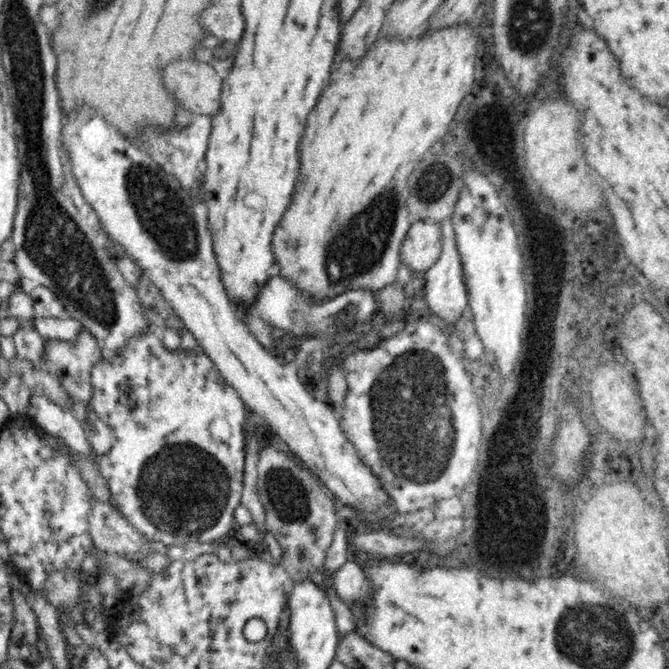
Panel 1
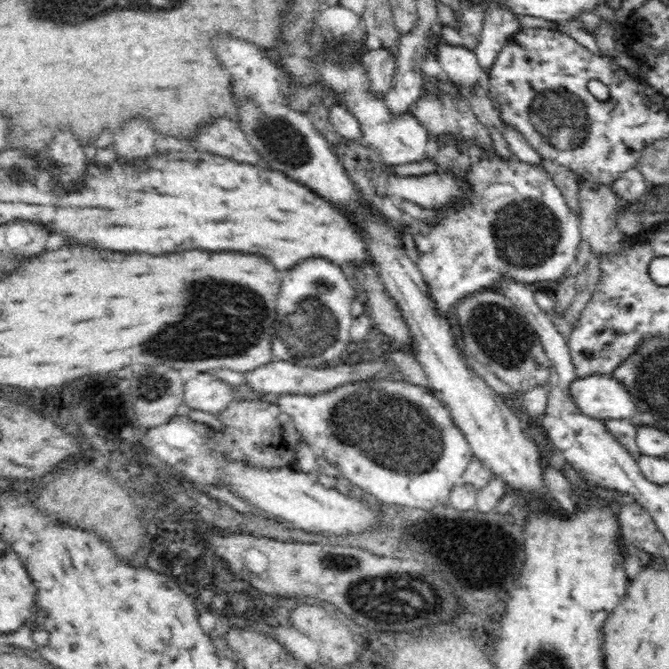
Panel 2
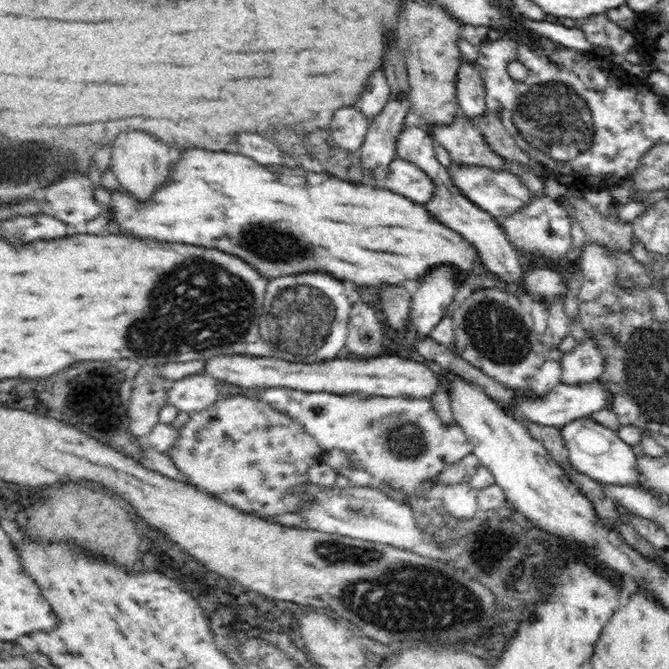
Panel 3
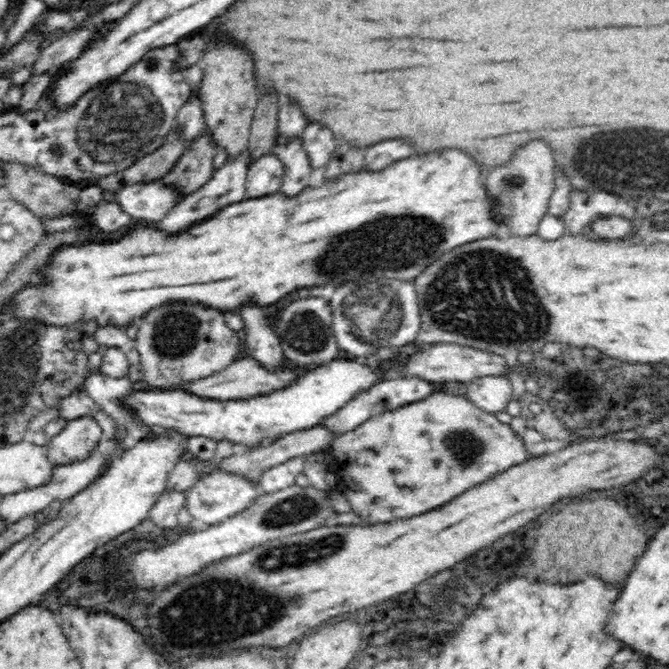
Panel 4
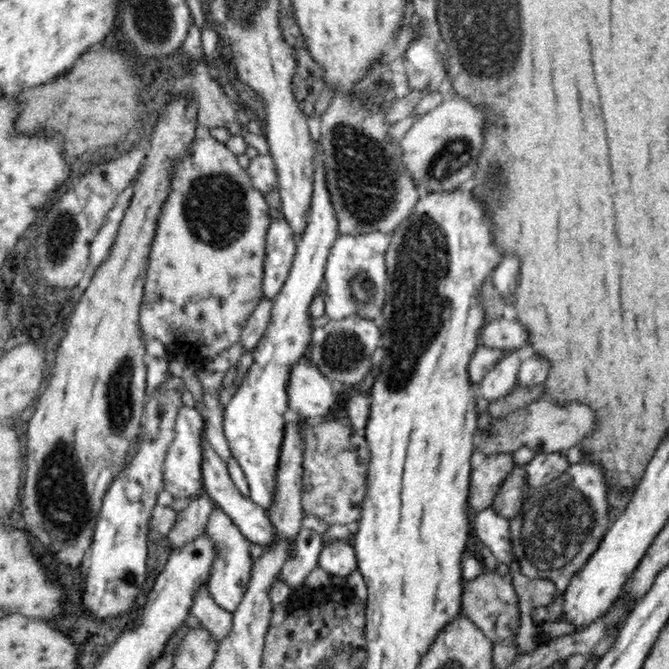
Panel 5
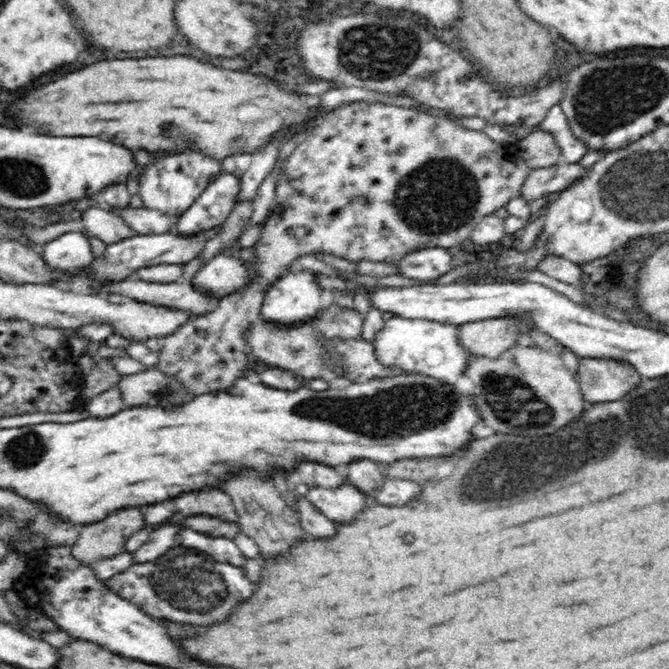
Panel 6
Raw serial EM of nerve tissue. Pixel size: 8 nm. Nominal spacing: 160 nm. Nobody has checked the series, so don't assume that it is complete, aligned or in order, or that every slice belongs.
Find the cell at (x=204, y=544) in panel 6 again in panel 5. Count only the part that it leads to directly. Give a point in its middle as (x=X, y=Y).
(x=544, y=468)

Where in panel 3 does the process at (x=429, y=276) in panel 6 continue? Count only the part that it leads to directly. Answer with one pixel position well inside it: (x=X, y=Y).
(x=401, y=442)

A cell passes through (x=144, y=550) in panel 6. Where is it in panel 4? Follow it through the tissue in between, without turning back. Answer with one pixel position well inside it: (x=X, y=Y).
(x=150, y=200)

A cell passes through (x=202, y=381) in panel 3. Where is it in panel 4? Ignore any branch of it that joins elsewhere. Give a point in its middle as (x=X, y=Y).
(x=490, y=394)

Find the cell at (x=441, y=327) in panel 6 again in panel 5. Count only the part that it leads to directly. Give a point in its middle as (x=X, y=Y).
(x=355, y=272)

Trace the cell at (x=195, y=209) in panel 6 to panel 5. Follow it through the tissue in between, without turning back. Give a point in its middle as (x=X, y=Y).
(x=253, y=523)

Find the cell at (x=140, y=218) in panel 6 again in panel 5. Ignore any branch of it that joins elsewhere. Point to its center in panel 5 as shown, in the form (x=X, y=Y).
(x=181, y=472)

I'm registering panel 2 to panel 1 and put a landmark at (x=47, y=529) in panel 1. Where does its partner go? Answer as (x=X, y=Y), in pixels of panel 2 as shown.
(x=606, y=119)

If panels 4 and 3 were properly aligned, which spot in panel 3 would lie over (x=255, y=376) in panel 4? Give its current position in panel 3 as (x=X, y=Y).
(x=413, y=376)

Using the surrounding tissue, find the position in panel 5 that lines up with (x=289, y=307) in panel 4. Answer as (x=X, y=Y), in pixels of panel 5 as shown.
(x=366, y=377)

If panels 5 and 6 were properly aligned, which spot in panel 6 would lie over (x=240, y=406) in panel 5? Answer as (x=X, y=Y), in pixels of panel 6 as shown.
(x=246, y=255)

